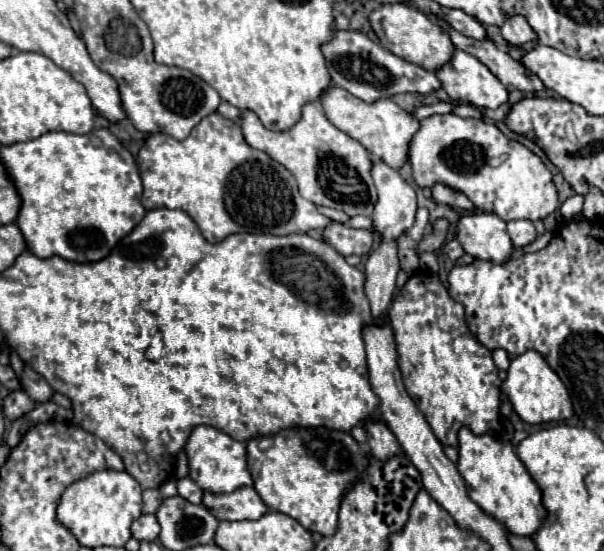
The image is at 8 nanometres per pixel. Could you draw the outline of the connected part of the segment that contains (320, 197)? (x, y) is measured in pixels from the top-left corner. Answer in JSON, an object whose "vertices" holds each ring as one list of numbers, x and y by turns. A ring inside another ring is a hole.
{"vertices":[[319,102,305,104,303,106,303,118,287,132,267,130,253,112,243,112,241,114,241,128,243,128,243,136,245,136,245,140,247,140,247,144,251,148,267,152,273,160,283,164,297,178,297,186,299,186,299,192,301,192,303,198,311,200,317,206,343,210,349,216,359,216,359,214,361,216,371,216,373,206,375,206,375,184,371,180,371,164,373,164,371,156,369,156,369,152,367,152,367,148,363,144,359,144,357,140,353,140,345,132,337,130,327,120,327,116,325,116]]}

